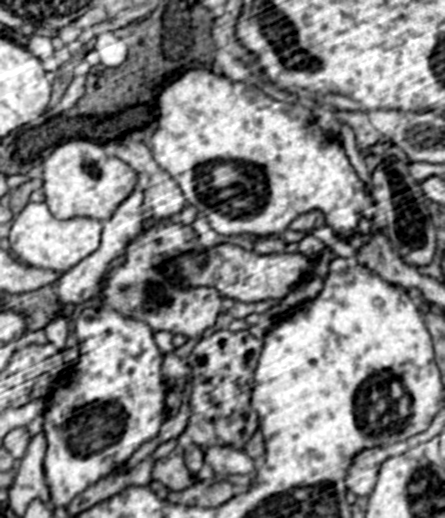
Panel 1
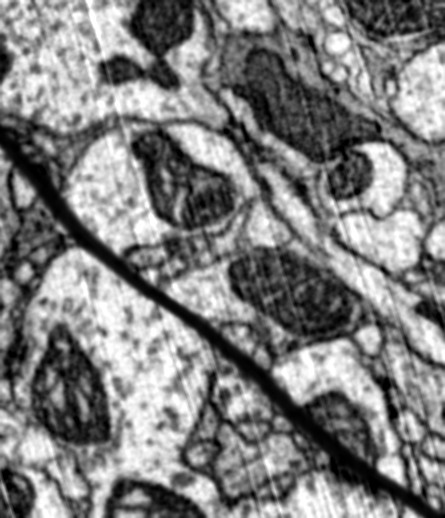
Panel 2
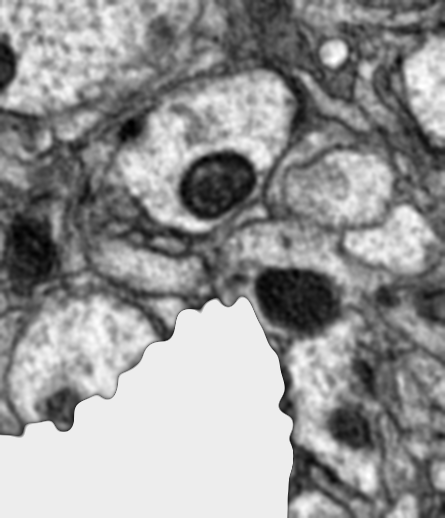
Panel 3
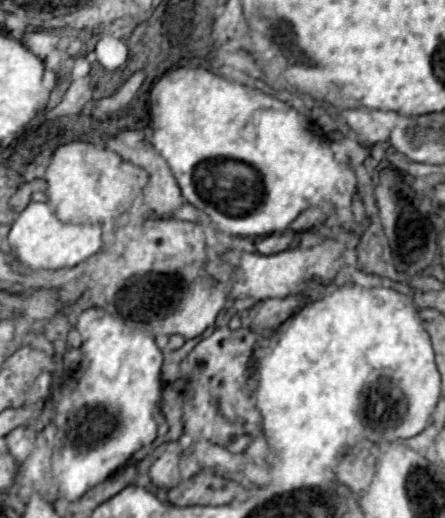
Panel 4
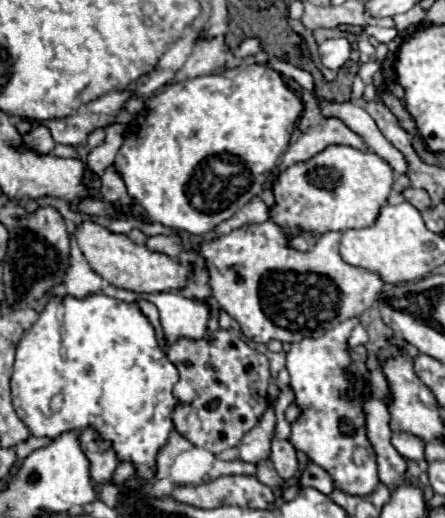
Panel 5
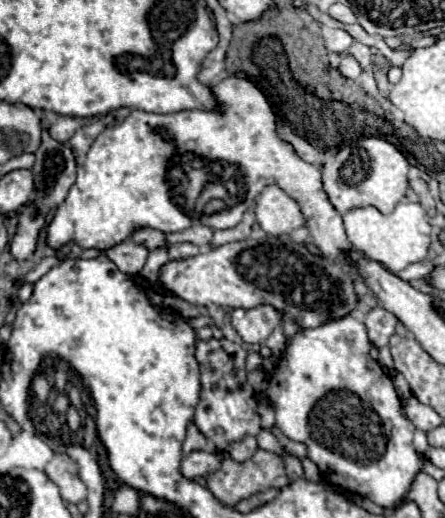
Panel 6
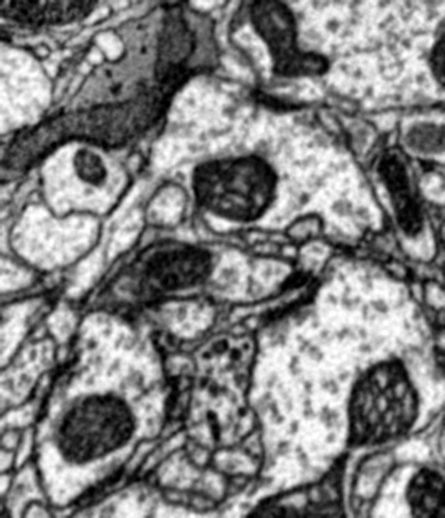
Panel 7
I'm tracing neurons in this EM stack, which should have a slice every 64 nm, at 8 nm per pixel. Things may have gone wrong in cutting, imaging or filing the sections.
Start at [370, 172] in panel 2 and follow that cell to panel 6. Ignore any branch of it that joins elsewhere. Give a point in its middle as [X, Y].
[374, 172]

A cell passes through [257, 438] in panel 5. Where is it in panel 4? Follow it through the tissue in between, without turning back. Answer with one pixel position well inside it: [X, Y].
[211, 458]

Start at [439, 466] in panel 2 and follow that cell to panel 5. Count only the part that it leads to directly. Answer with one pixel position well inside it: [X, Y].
[442, 478]

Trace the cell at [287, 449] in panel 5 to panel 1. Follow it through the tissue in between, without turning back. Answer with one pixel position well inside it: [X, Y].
[172, 472]

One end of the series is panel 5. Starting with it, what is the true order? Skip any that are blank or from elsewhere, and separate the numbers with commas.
5, 3, 4, 1, 7, 6, 2

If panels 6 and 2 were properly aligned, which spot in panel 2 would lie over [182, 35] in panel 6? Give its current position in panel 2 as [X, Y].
[175, 42]

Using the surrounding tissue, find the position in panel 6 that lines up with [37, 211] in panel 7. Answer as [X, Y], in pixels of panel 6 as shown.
[407, 211]

